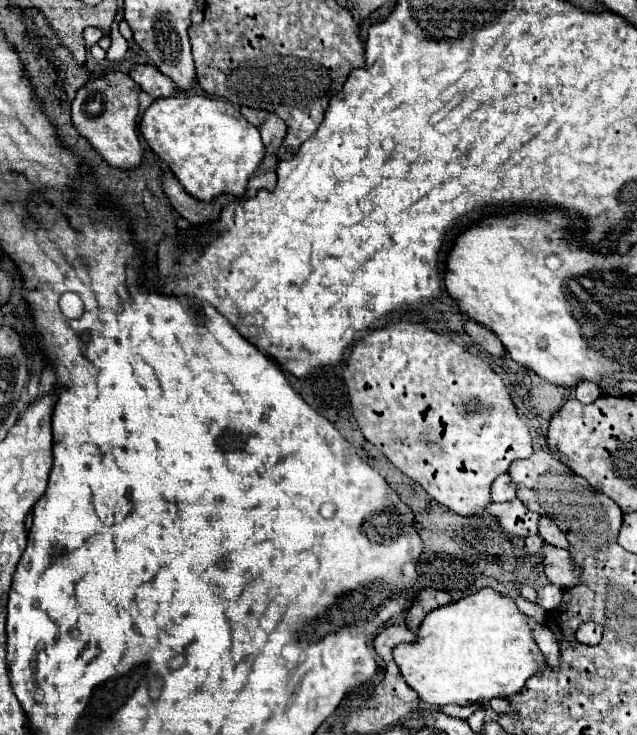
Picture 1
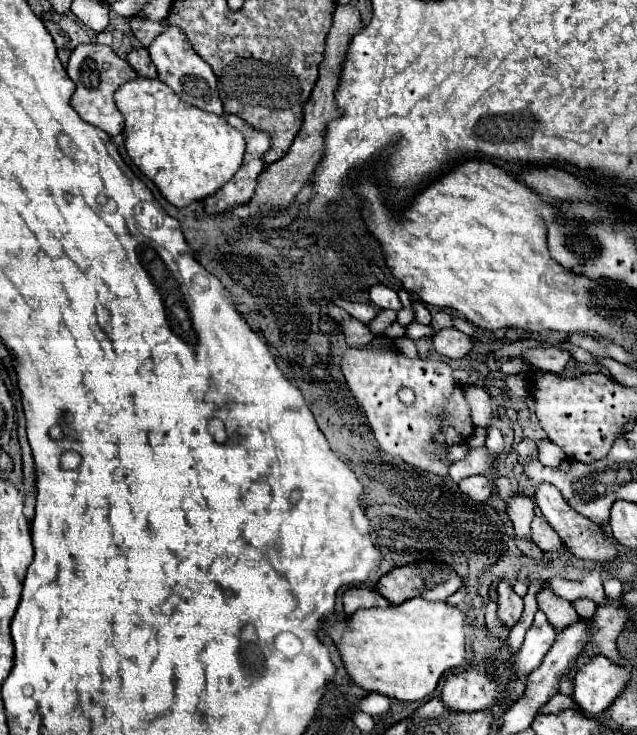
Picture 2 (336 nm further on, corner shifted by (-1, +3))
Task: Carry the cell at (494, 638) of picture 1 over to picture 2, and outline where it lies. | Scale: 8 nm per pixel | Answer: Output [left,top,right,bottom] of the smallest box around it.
[327,598,473,702]

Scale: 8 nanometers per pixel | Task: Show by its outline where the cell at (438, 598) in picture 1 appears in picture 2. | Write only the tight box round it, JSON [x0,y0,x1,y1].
[375,566,463,604]

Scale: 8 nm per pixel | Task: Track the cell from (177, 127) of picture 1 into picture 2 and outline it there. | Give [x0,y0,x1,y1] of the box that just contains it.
[115,76,245,206]

